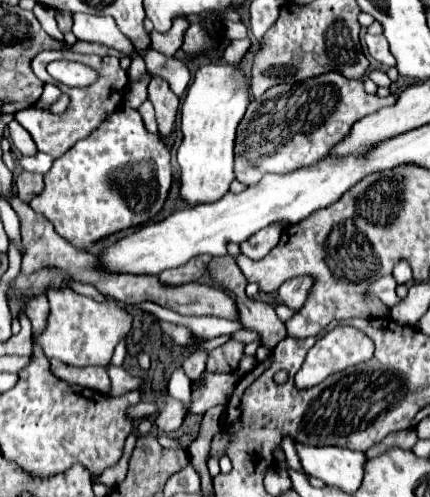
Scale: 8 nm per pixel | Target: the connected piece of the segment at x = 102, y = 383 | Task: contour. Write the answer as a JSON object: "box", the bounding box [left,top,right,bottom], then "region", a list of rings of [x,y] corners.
{"box":[51,360,111,394],"region":[[[51,360],[51,372],[71,385],[80,385],[102,394],[107,394],[111,387],[105,366],[73,368],[69,364],[61,364],[61,360]]]}

